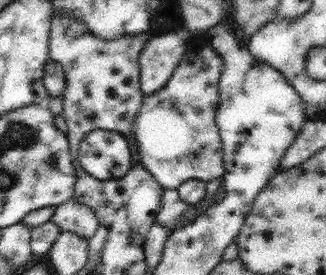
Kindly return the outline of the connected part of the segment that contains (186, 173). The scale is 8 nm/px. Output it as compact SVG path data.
M190 47L166 85L152 95L144 95L138 113L134 115L132 135L138 145L140 163L158 181L162 189L178 189L186 181L214 181L224 175L222 141L214 123L218 107L218 79L222 59L210 47L204 49L204 69L198 47Z

